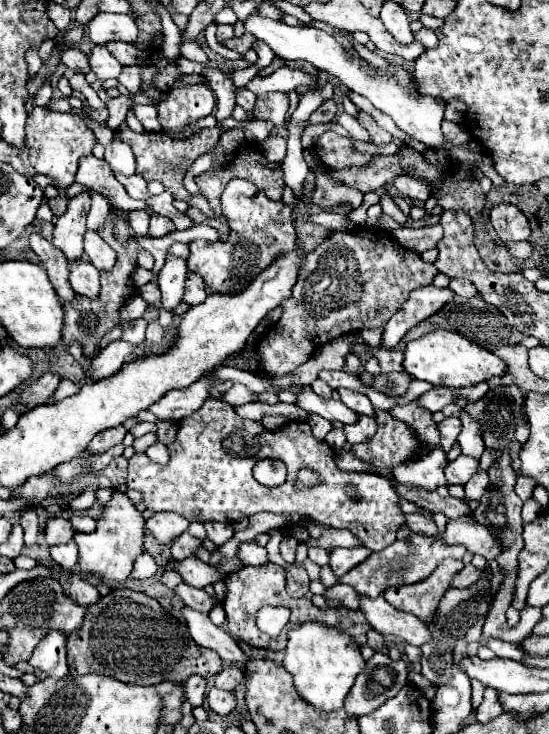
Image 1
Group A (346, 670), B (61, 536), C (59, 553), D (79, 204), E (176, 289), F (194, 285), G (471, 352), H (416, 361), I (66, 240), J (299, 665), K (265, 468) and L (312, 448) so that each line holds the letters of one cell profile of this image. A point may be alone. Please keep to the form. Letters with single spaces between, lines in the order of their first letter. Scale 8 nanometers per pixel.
A J
B
C
D I
E
F
G H
K
L

